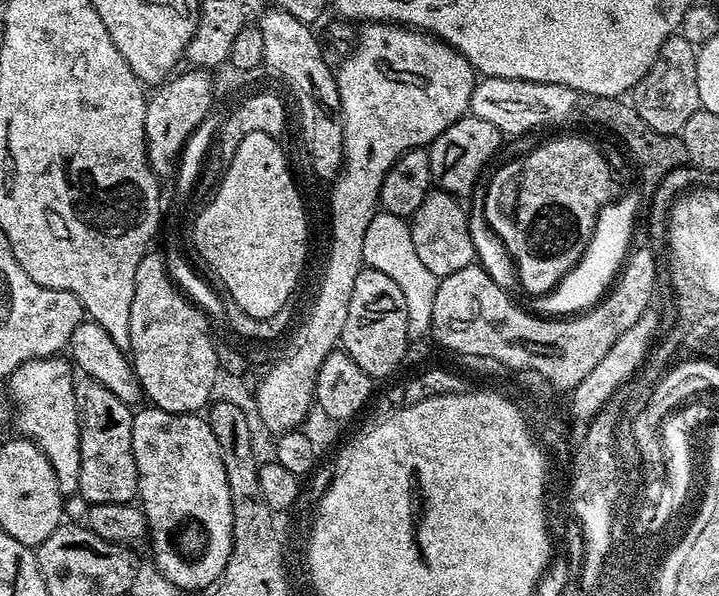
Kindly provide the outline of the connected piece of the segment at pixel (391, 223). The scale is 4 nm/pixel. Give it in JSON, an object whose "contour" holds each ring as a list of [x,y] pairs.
{"contour":[[[383,210],[377,211],[370,222],[370,226],[366,226],[366,234],[364,235],[364,262],[367,267],[374,270],[382,270],[382,274],[387,274],[396,283],[398,290],[402,290],[402,299],[406,302],[408,339],[409,341],[423,341],[432,331],[434,294],[438,294],[440,280],[434,274],[430,274],[429,268],[418,259],[418,254],[414,251],[411,223],[405,217],[395,216]]]}

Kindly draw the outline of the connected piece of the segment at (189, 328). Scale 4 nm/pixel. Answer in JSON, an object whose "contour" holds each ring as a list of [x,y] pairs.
{"contour":[[[159,251],[145,252],[142,262],[138,262],[138,274],[134,274],[134,302],[130,302],[130,359],[143,395],[147,399],[149,396],[155,407],[167,412],[196,414],[213,399],[212,387],[216,384],[218,367],[216,344],[208,333],[208,324],[209,317],[172,280],[165,257]]]}

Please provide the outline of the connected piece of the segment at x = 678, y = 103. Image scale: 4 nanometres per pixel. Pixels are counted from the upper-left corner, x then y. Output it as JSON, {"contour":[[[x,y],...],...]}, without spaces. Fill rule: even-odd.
{"contour":[[[673,34],[658,50],[658,58],[654,58],[654,66],[636,83],[630,93],[630,103],[636,113],[658,134],[677,135],[686,126],[690,114],[701,109],[698,98],[698,66],[696,65],[697,45],[686,42],[686,38]]]}

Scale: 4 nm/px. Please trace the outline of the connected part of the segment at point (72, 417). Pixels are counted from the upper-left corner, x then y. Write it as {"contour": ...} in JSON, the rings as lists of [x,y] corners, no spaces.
{"contour":[[[67,359],[27,360],[12,371],[6,381],[7,395],[14,401],[14,420],[21,437],[31,440],[42,450],[56,475],[61,497],[76,496],[80,491],[80,415],[76,409],[74,368]]]}

